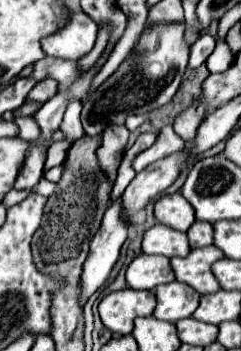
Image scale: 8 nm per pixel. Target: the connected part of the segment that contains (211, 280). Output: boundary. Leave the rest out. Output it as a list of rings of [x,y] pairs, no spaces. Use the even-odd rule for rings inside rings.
[[[208,245],[202,249],[192,249],[186,257],[172,257],[170,263],[172,263],[176,279],[180,283],[190,285],[200,295],[204,295],[204,293],[214,293],[220,289],[210,267],[214,261],[218,261],[222,257],[224,257],[224,253],[218,247]]]

